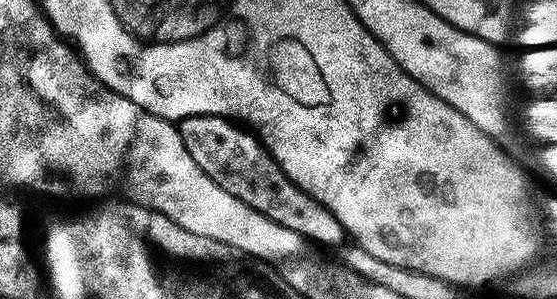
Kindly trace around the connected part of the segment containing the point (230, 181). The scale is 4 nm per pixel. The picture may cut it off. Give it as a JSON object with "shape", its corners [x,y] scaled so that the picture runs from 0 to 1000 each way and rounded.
{"shape":[[[339,391],[323,411],[330,492],[338,492],[338,518],[352,532],[352,559],[373,599],[381,599],[409,652],[417,652],[431,679],[467,706],[481,732],[503,746],[503,759],[517,759],[517,773],[531,773],[531,786],[548,793],[566,823],[580,819],[585,833],[612,836],[623,816],[621,763],[560,652],[553,652],[496,545],[496,532],[478,502],[476,485],[447,428],[411,405],[406,391]]]}

